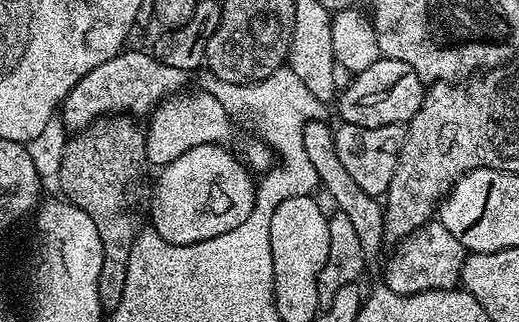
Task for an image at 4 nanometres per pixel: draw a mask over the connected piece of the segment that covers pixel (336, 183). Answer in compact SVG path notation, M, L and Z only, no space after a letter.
M309 119L303 130L303 144L306 156L310 158L310 164L318 172L320 186L325 189L337 205L336 208L350 218L354 232L361 241L362 252L365 259L372 260L378 254L378 250L384 245L384 210L381 201L375 196L368 194L355 184L354 180L347 175L346 168L338 159L335 131L321 119Z

